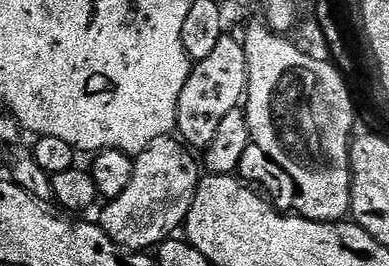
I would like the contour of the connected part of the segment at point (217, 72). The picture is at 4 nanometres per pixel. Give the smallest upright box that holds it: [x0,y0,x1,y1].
[176,35,249,151]

